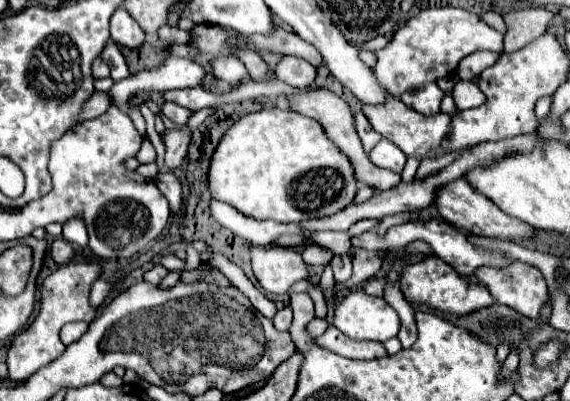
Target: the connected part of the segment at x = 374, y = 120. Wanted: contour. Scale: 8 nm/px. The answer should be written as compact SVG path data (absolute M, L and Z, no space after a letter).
M389 99L385 105L363 105L363 113L369 117L373 129L381 133L385 139L393 141L407 157L421 157L421 159L435 159L439 155L445 155L447 151L441 147L441 143L449 137L449 113L437 113L437 115L421 115L413 109L409 109L401 99Z

